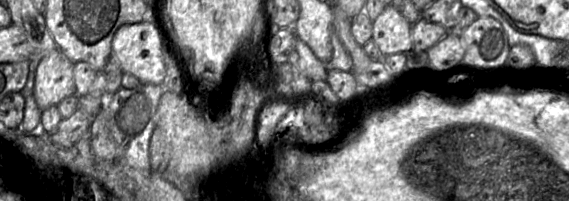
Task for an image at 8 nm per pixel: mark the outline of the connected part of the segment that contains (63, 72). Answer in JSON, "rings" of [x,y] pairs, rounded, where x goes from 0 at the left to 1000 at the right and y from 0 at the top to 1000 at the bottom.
{"rings":[[[100,239],[69,303],[58,478],[74,557],[125,473],[134,473],[130,313]]]}

